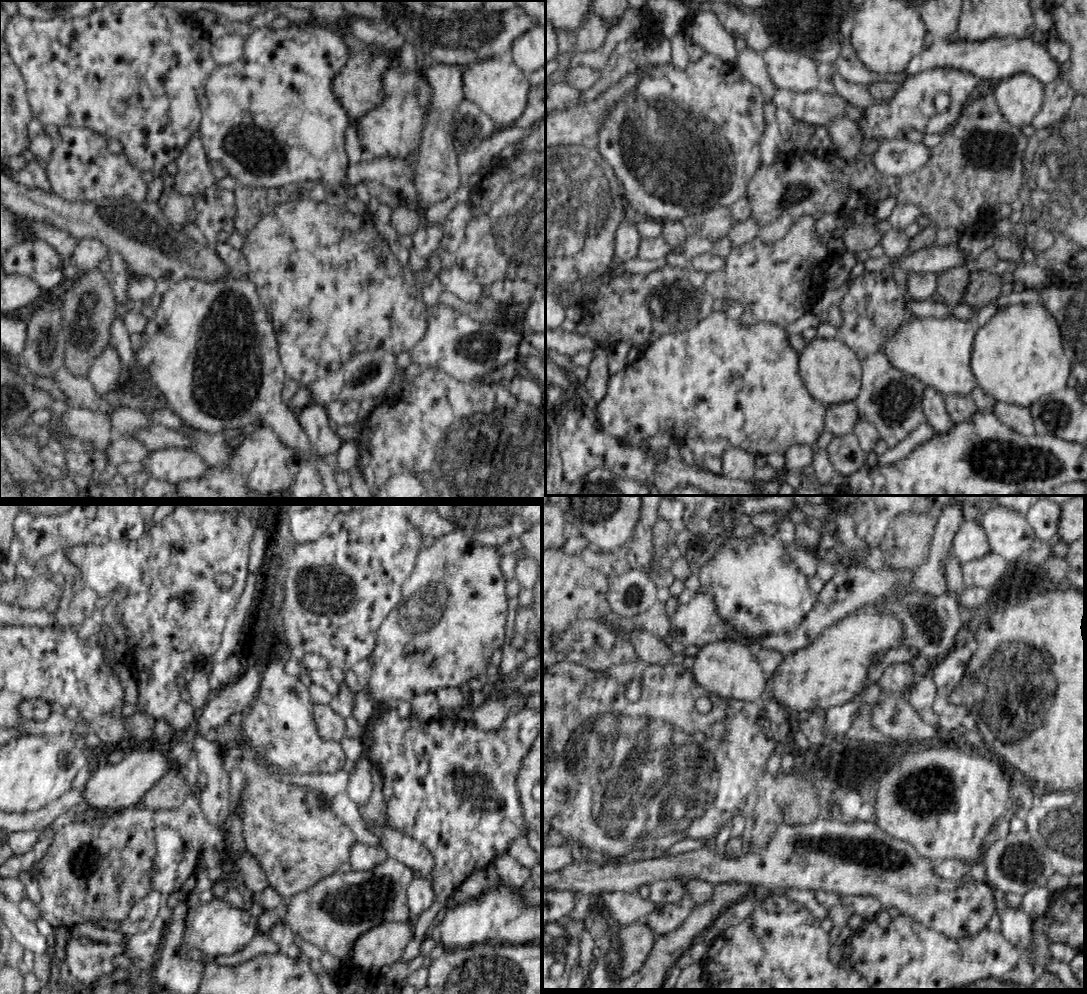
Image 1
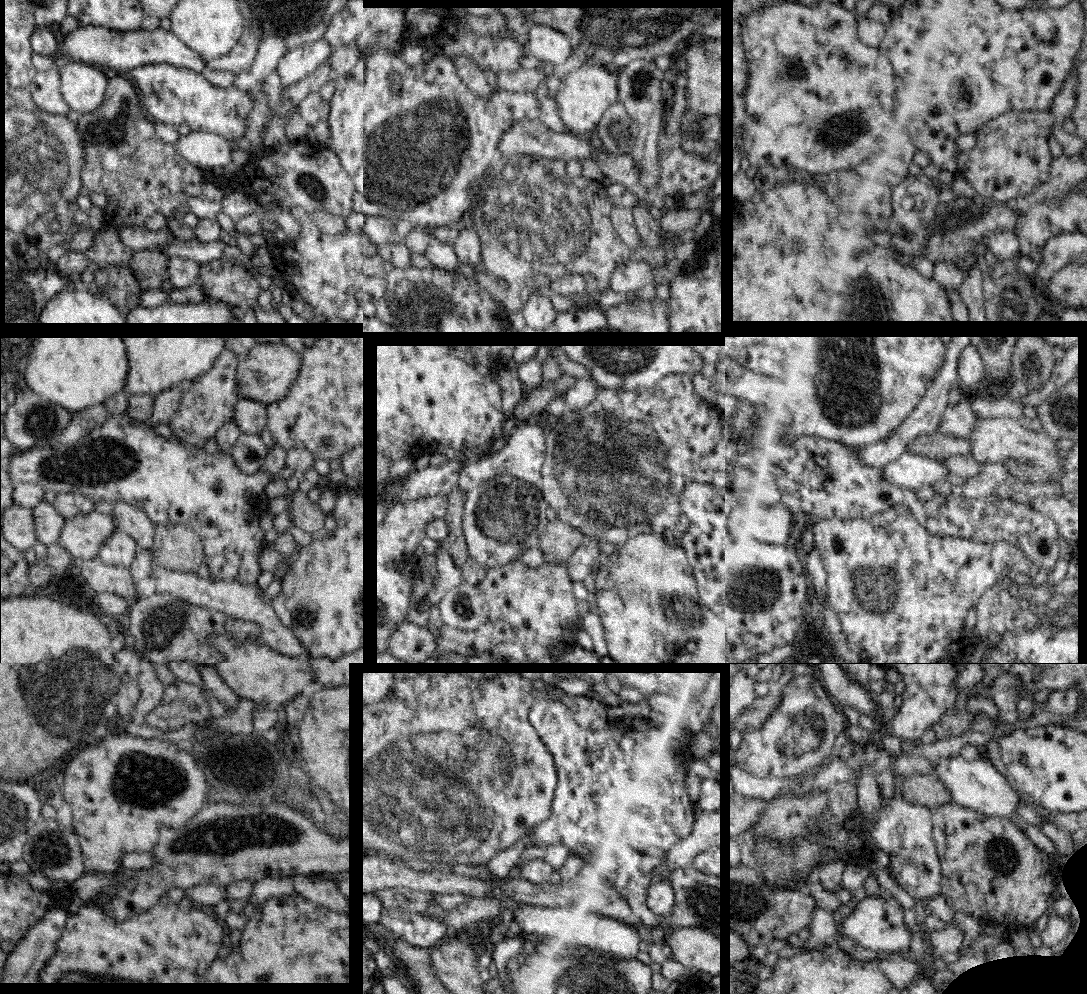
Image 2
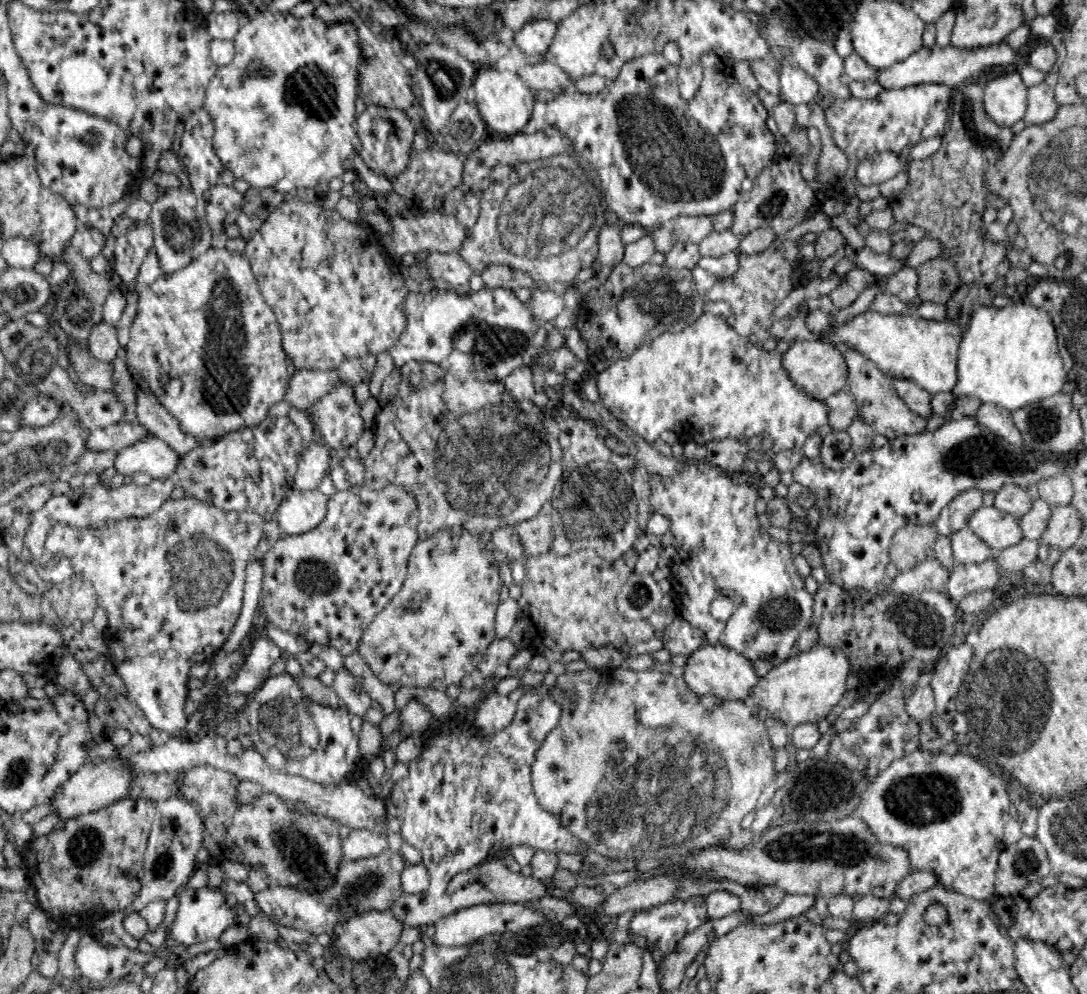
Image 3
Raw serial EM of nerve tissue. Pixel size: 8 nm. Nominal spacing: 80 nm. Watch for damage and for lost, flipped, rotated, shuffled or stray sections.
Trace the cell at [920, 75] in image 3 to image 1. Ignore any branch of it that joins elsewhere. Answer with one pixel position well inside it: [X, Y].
[996, 59]

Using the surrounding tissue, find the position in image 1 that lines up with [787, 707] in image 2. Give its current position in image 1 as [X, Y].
[297, 709]

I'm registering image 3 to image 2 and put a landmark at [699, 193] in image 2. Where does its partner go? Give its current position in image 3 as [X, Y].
[385, 191]

